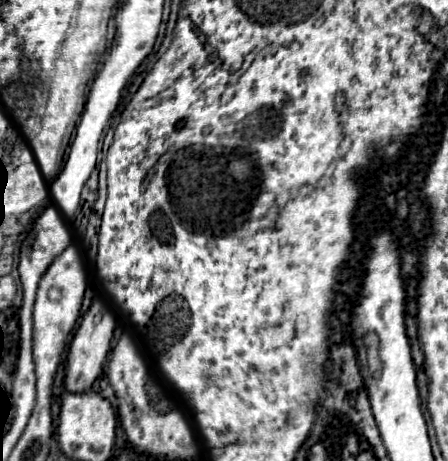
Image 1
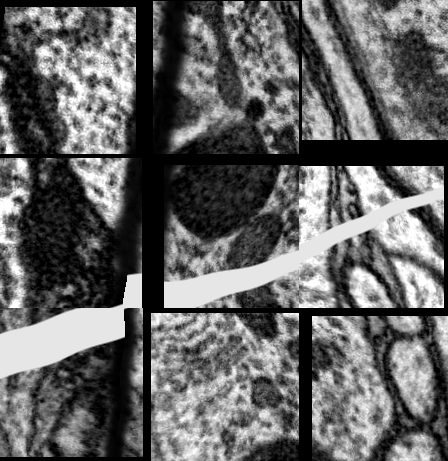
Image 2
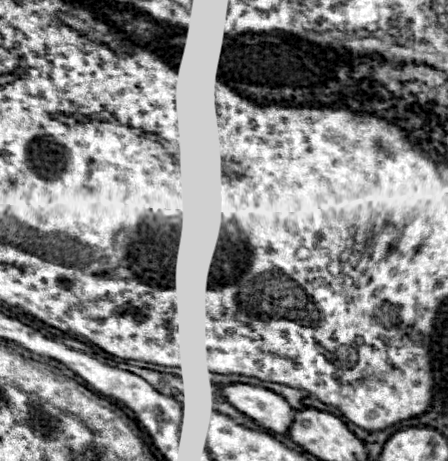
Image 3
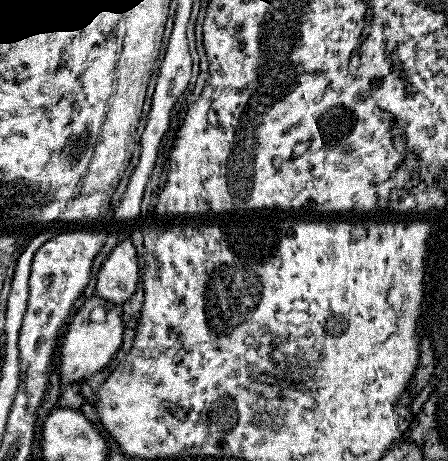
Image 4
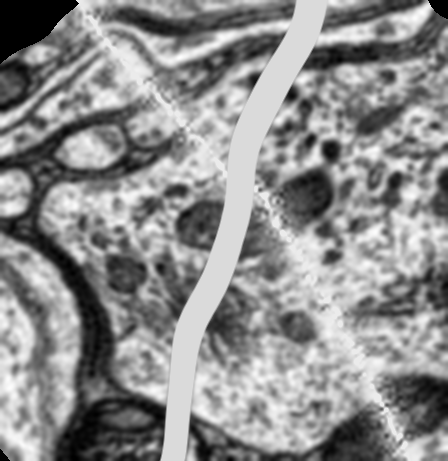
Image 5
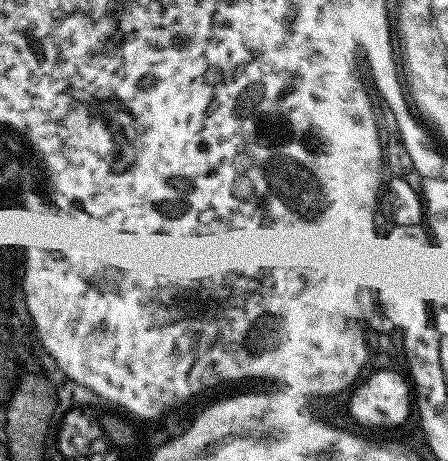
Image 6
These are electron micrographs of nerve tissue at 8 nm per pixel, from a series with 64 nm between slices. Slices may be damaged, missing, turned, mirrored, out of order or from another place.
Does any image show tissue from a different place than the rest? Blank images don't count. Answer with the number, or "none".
none

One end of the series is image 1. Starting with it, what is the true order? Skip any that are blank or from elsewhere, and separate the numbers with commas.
1, 2, 3, 4, 5, 6

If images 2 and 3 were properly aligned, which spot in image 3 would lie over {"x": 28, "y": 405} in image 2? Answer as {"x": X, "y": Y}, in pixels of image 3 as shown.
{"x": 434, "y": 68}

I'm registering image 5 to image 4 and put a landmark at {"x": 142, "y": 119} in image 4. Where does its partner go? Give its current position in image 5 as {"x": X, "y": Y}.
{"x": 346, "y": 18}

